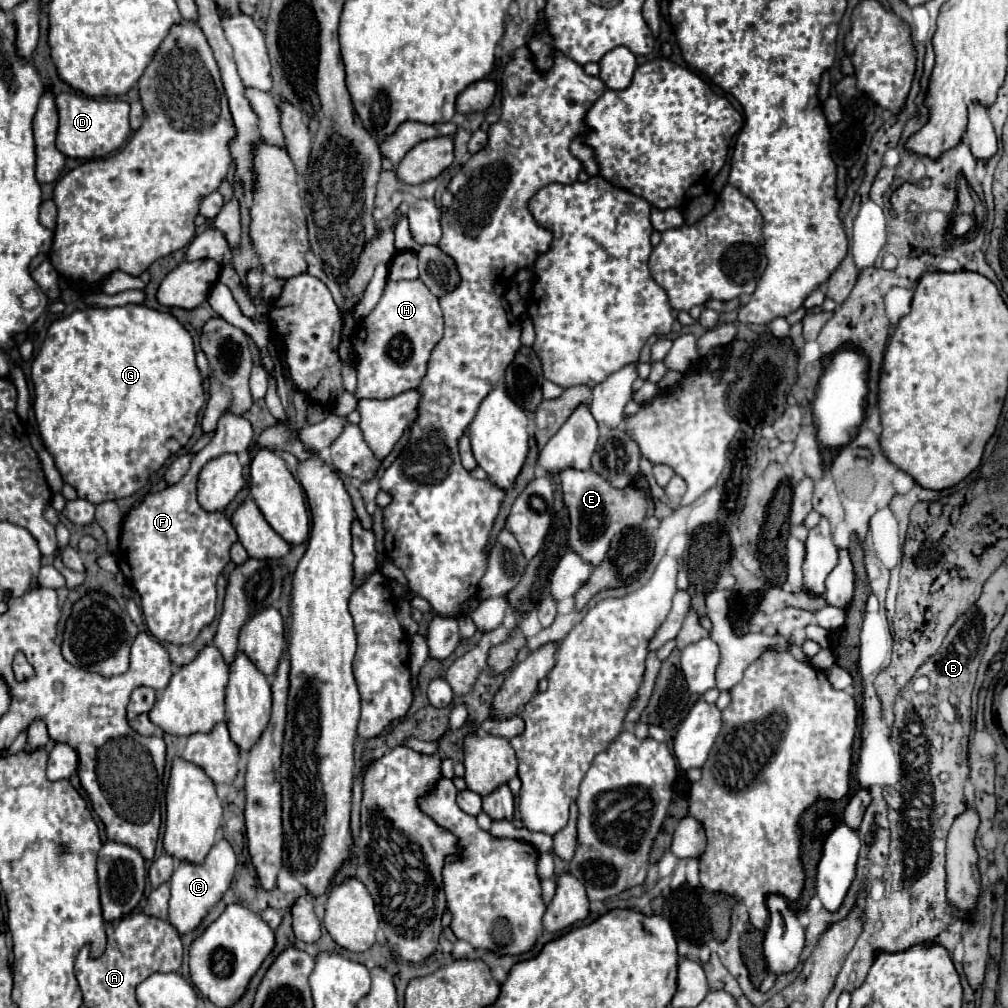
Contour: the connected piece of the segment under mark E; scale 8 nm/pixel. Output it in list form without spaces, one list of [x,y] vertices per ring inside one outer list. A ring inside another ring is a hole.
[[[565,469],[559,477],[563,487],[563,499],[571,519],[569,549],[575,551],[585,563],[597,567],[607,555],[615,533],[619,533],[623,527],[635,527],[643,523],[643,519],[647,517],[647,497],[635,487],[625,487],[623,491],[609,487],[609,483],[605,483],[605,479],[601,479],[601,475],[597,475],[593,469]]]

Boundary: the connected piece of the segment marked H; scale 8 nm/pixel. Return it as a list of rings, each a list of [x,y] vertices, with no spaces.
[[[389,281],[377,307],[353,329],[349,341],[357,357],[357,399],[389,399],[415,389],[425,377],[433,345],[443,335],[443,313],[437,297],[419,281]]]

